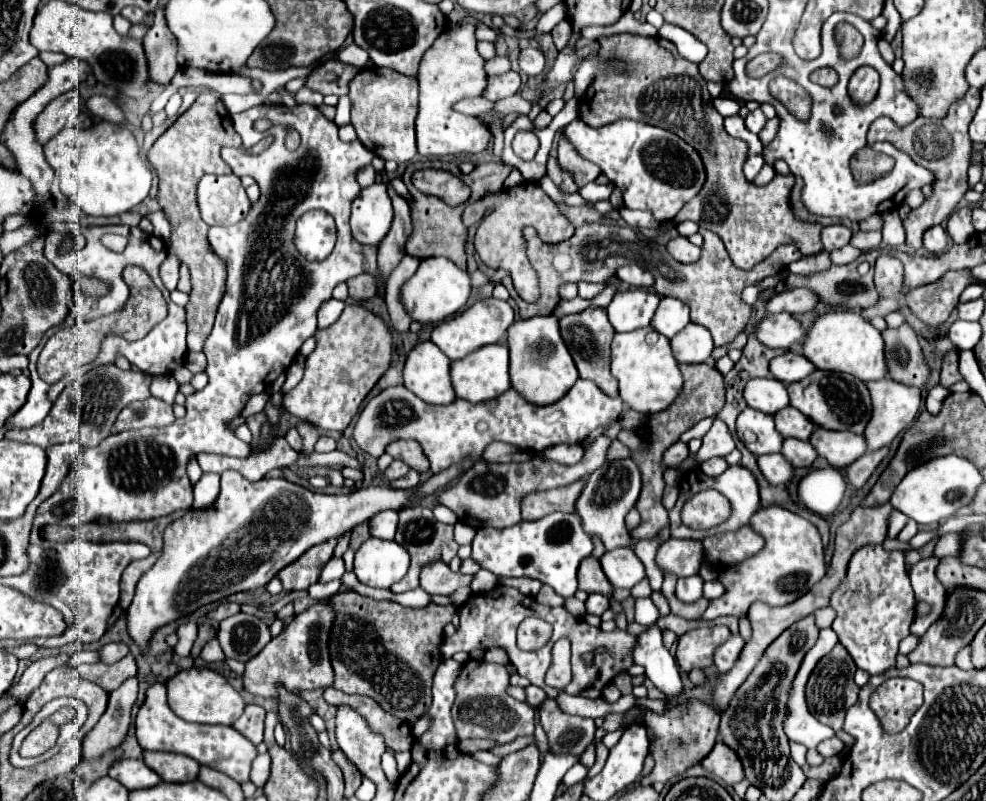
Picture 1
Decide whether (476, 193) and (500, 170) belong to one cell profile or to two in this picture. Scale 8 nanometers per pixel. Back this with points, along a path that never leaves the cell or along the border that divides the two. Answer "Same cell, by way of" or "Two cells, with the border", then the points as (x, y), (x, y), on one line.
Same cell, by way of (489, 179)

